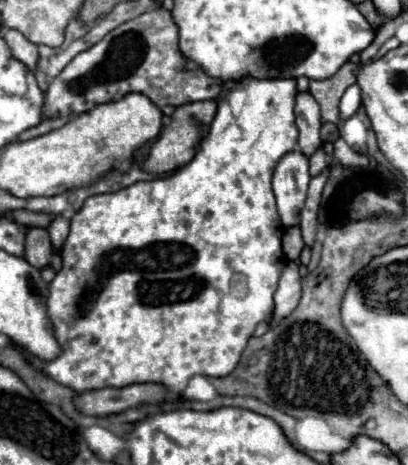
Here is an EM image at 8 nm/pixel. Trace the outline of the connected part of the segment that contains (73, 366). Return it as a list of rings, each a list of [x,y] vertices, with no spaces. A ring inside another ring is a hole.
[[[242,78],[240,82],[234,82],[228,90],[228,94],[218,100],[218,112],[214,122],[208,126],[206,136],[194,156],[194,160],[170,176],[156,178],[150,182],[136,182],[120,192],[114,194],[98,194],[90,196],[84,206],[72,216],[70,220],[70,234],[64,240],[60,248],[62,256],[62,270],[56,272],[54,280],[48,284],[48,318],[52,322],[52,332],[62,348],[60,356],[42,362],[30,354],[24,354],[32,368],[44,372],[52,380],[72,388],[74,392],[88,392],[98,390],[106,386],[122,388],[130,384],[144,384],[154,382],[164,386],[172,396],[180,396],[192,376],[228,376],[238,360],[242,350],[246,348],[248,338],[254,334],[256,326],[266,320],[274,308],[274,292],[278,288],[280,272],[286,264],[284,252],[282,252],[282,234],[284,228],[280,224],[280,216],[276,212],[276,200],[272,192],[272,170],[276,168],[276,162],[288,152],[292,152],[298,144],[298,128],[294,122],[294,96],[296,96],[296,78]]]

